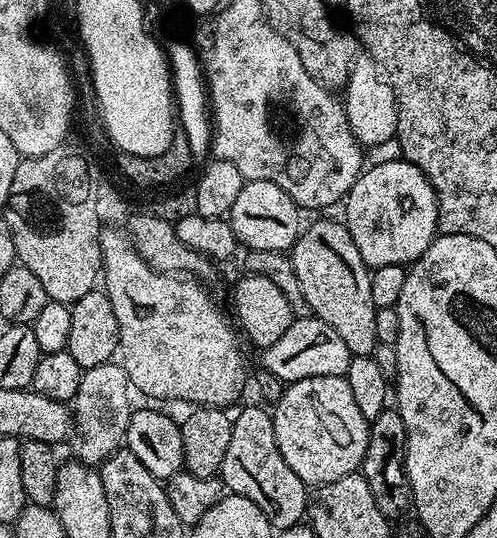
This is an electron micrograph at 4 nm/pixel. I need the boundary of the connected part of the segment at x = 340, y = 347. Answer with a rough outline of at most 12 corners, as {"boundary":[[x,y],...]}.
{"boundary":[[294,318],[260,365],[282,384],[343,376],[347,344],[323,320]]}

